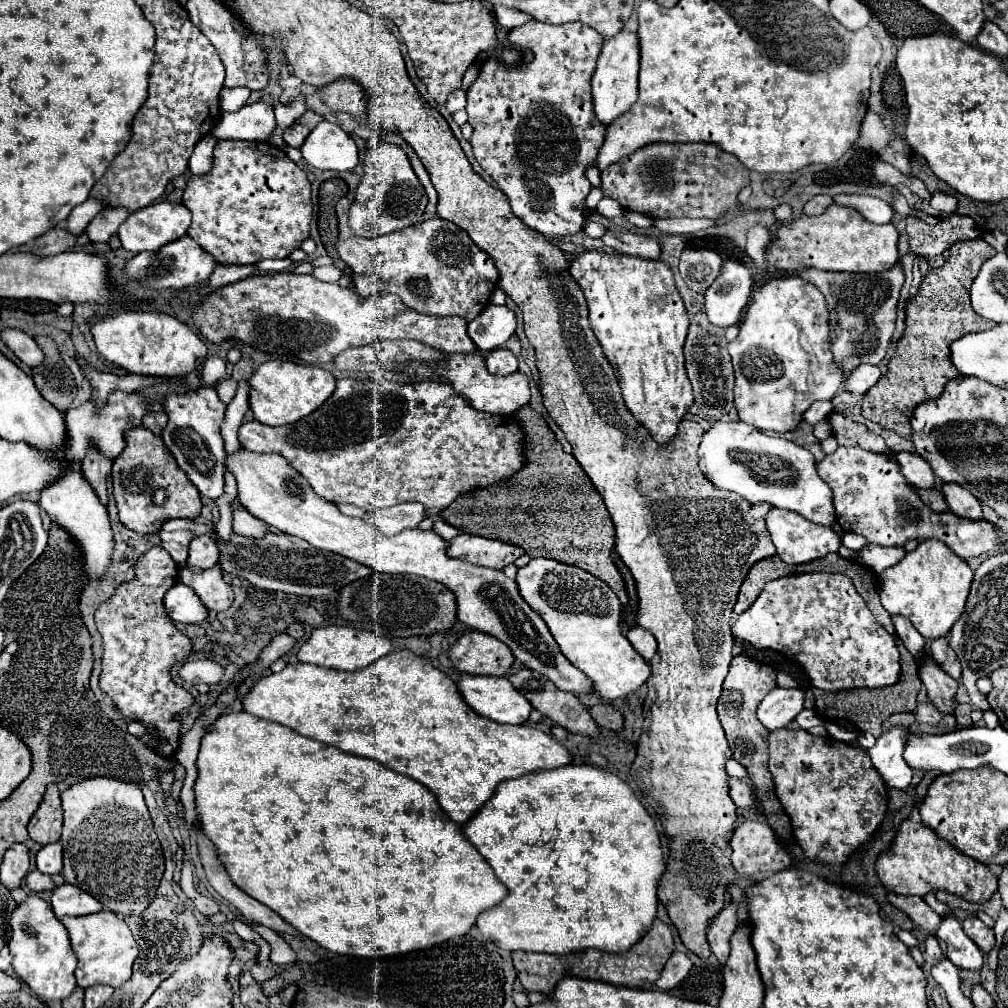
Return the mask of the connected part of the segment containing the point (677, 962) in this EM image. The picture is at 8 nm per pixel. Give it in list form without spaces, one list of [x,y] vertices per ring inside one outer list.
[[[673,953],[669,957],[669,961],[665,963],[663,973],[655,981],[655,985],[659,989],[663,989],[663,991],[669,991],[669,989],[673,989],[677,983],[681,983],[689,975],[691,967],[693,967],[693,963],[691,963],[691,959],[685,953]]]

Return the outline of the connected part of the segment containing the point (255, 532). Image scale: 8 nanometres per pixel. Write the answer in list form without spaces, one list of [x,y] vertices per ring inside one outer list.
[[[237,499],[231,503],[231,509],[233,509],[233,533],[239,533],[243,537],[263,537],[271,533],[271,529],[261,519],[247,513],[247,509],[243,509],[243,505],[239,505]]]

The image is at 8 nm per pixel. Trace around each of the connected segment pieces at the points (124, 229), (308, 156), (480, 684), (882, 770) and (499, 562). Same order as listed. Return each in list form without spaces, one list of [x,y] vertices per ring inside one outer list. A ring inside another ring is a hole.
[[[161,201],[155,205],[149,205],[137,213],[131,213],[117,231],[117,237],[121,241],[121,245],[131,251],[131,253],[141,253],[141,251],[155,251],[179,237],[183,237],[187,233],[191,225],[191,211],[183,205],[183,203],[169,203],[169,201]]]
[[[321,121],[301,147],[303,159],[315,169],[351,171],[359,161],[355,141],[335,123]]]
[[[459,675],[455,681],[463,701],[479,715],[497,721],[523,725],[533,711],[531,703],[505,677]]]
[[[893,725],[877,739],[871,749],[863,749],[867,755],[871,755],[871,761],[879,775],[887,781],[889,787],[895,789],[905,789],[911,783],[913,771],[903,759],[903,749],[907,745],[909,735],[909,727]]]
[[[461,533],[451,541],[447,553],[455,559],[465,559],[475,565],[503,569],[505,565],[509,565],[517,557],[521,557],[523,549],[517,545],[503,543],[503,541]]]

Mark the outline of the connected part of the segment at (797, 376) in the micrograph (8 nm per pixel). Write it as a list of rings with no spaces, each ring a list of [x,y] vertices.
[[[799,275],[769,279],[751,295],[739,335],[729,343],[735,369],[735,409],[739,419],[763,431],[795,431],[803,413],[821,399],[833,399],[845,375],[833,363],[829,309],[823,293]]]

